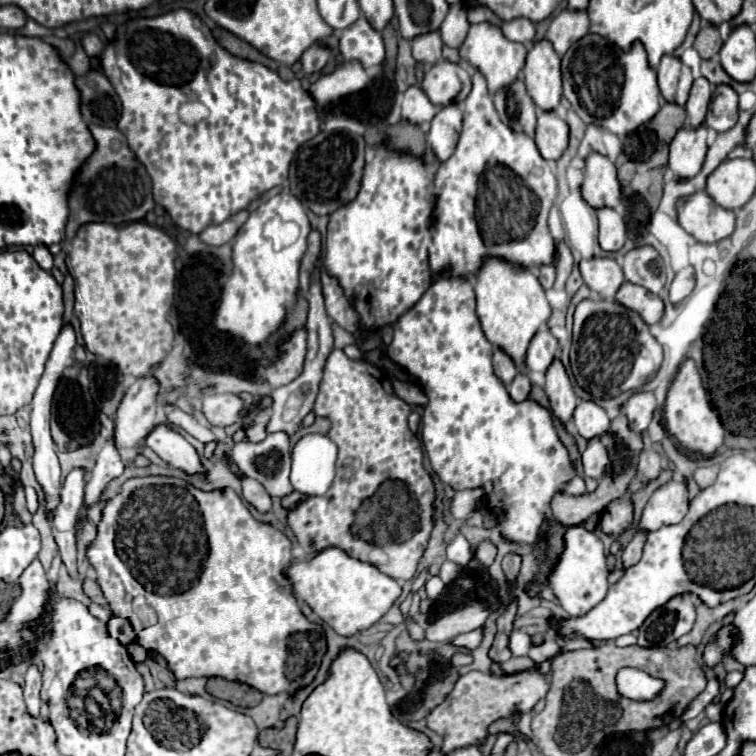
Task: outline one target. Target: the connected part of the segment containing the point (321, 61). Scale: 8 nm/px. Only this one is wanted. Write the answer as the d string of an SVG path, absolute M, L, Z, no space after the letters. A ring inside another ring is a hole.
M312 46L312 48L308 48L308 50L302 54L302 60L300 60L302 72L304 72L306 76L320 72L320 70L324 68L324 64L328 62L328 58L330 58L330 52L328 52L326 48L322 48L322 46Z

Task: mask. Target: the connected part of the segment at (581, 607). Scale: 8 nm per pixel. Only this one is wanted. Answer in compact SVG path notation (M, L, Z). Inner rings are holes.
M570 526L570 528L568 528L568 530L566 530L566 536L564 536L564 540L566 540L566 548L564 548L564 552L574 552L574 556L566 556L566 558L564 558L564 552L562 552L562 556L560 556L560 560L558 560L558 564L556 564L556 568L554 568L554 572L552 572L552 574L550 574L550 584L552 584L552 588L554 588L554 594L556 594L556 598L558 598L558 602L560 602L560 606L562 606L562 608L564 608L564 610L566 610L566 612L568 612L568 614L570 614L570 616L572 616L572 618L578 618L578 616L584 616L584 614L586 614L586 612L590 612L590 608L594 608L594 606L596 606L596 604L598 604L598 602L600 602L600 600L602 600L602 598L604 598L604 596L606 596L606 592L608 592L608 586L610 586L610 584L608 584L608 568L606 568L606 556L604 556L604 548L602 548L602 550L600 550L600 540L598 540L598 538L596 538L596 542L594 542L594 540L592 540L592 538L594 538L594 534L592 534L592 532L590 532L590 534L588 534L588 530L584 530L584 532L582 532L582 526ZM580 534L584 534L584 540L582 540L582 542L580 542L580 540L578 540L578 536L580 536ZM574 542L580 542L580 548L574 548Z

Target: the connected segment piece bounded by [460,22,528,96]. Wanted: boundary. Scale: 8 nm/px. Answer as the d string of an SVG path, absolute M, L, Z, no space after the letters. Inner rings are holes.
M488 22L472 24L470 32L468 32L466 40L464 40L464 44L460 46L460 58L462 58L462 62L468 68L476 68L478 72L482 72L482 76L488 82L488 90L490 90L492 96L498 94L502 88L508 88L516 80L518 72L526 64L526 52L528 52L528 48L524 44L510 42L502 34L502 30L498 26L488 24Z

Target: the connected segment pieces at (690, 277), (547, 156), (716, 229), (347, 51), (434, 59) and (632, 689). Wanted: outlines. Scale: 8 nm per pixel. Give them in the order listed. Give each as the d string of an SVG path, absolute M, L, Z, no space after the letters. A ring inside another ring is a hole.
M688 266L688 268L680 270L670 284L670 302L674 306L680 304L686 296L690 296L690 292L694 290L694 284L696 284L694 282L694 268Z
M540 112L536 146L544 160L558 160L568 148L568 124L556 112Z
M696 192L678 204L680 226L702 244L728 238L736 230L736 214L718 208L708 192Z
M364 16L340 34L340 52L344 60L356 60L364 68L380 66L384 62L384 42Z
M428 32L412 40L412 56L416 62L426 66L442 62L442 48L444 44L440 40L440 32Z
M622 668L616 676L616 688L622 698L634 700L634 702L650 702L656 700L662 694L662 688L666 686L664 680L652 678L650 674L638 670L638 668Z

